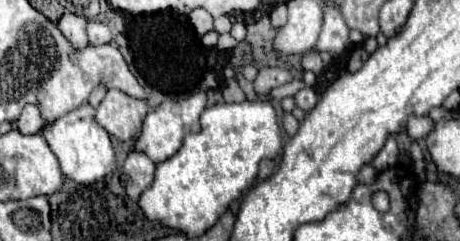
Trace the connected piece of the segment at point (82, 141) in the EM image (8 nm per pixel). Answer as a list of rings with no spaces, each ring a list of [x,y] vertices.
[[[83,104],[67,112],[63,118],[57,118],[55,122],[47,122],[41,134],[57,156],[61,172],[77,184],[91,184],[115,168],[115,150],[111,138],[107,130],[97,124],[95,108],[91,104]]]

